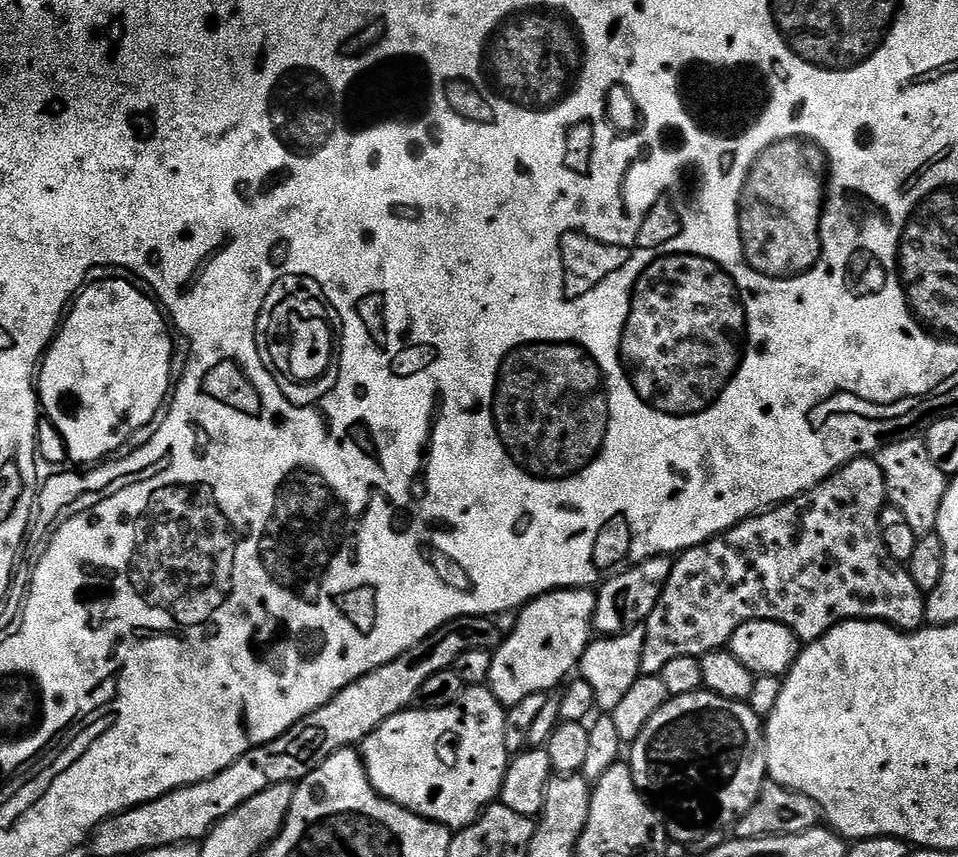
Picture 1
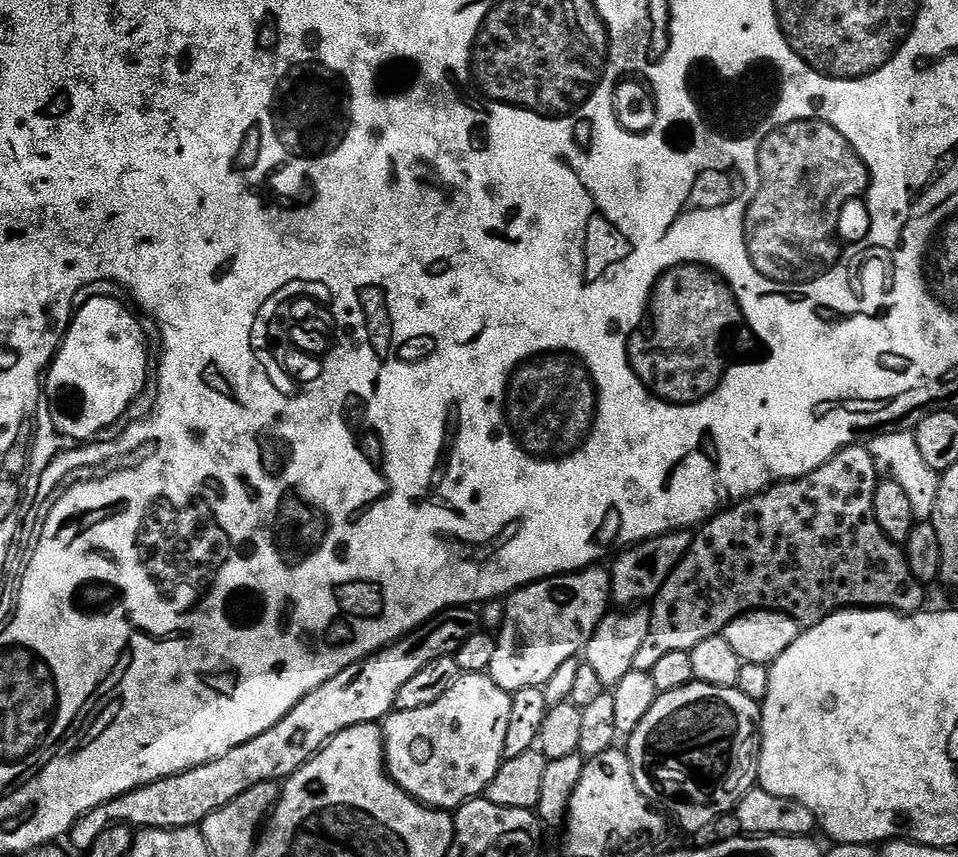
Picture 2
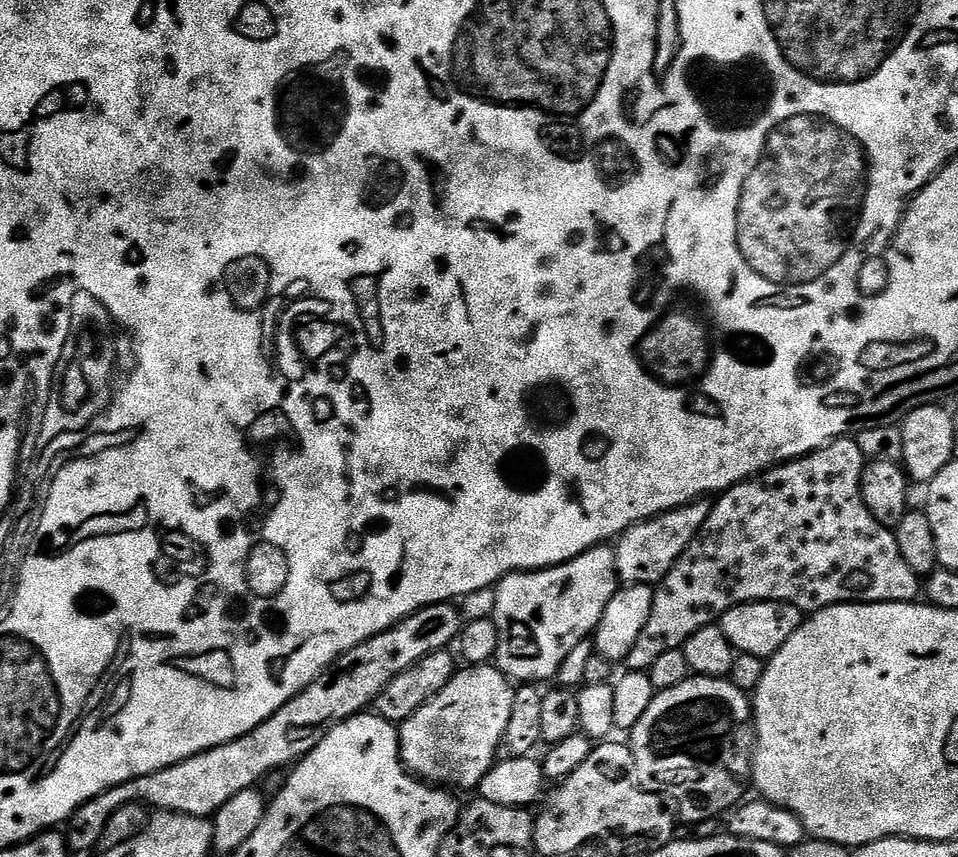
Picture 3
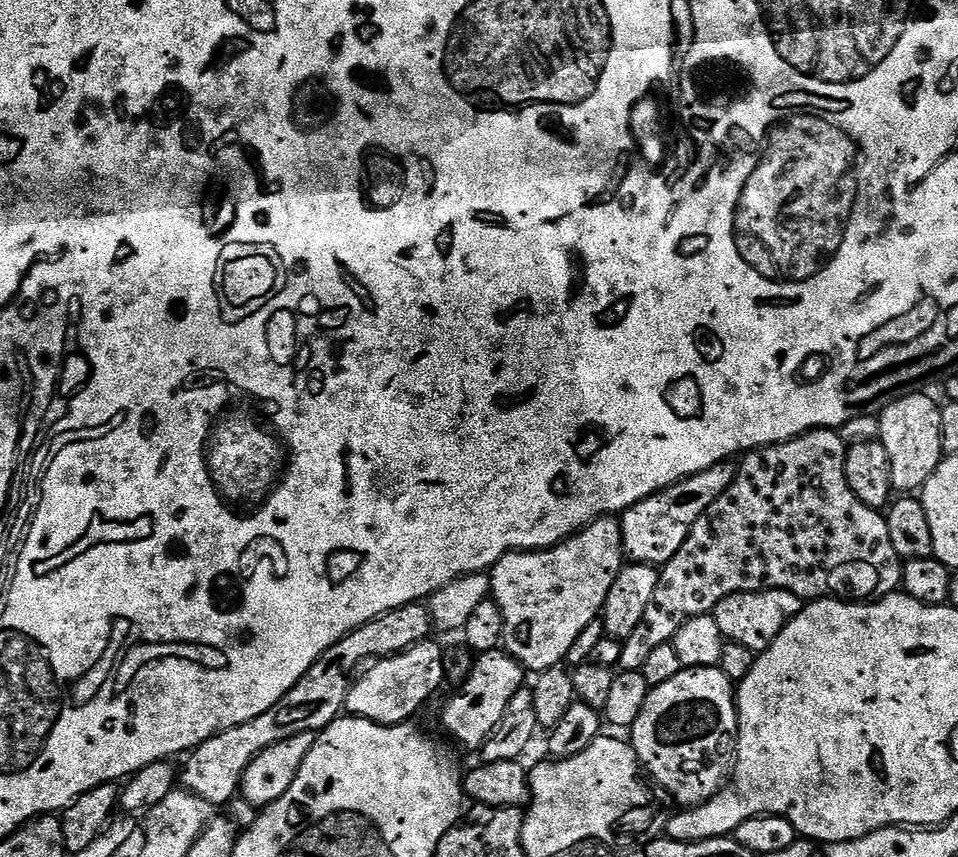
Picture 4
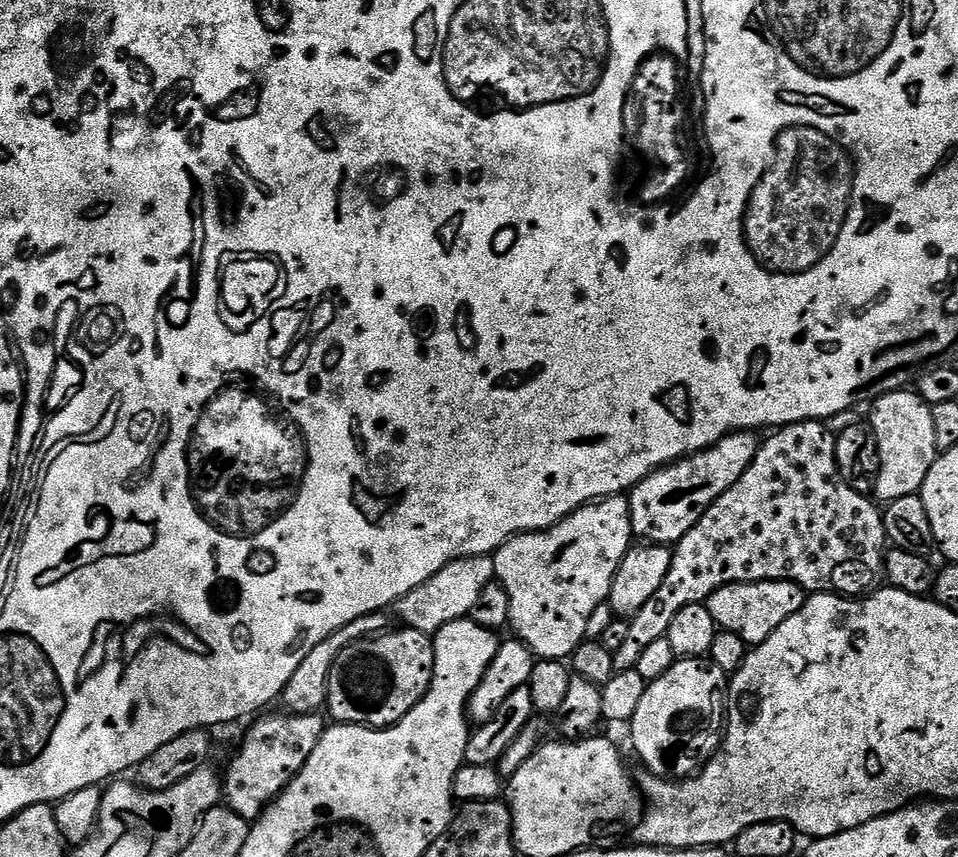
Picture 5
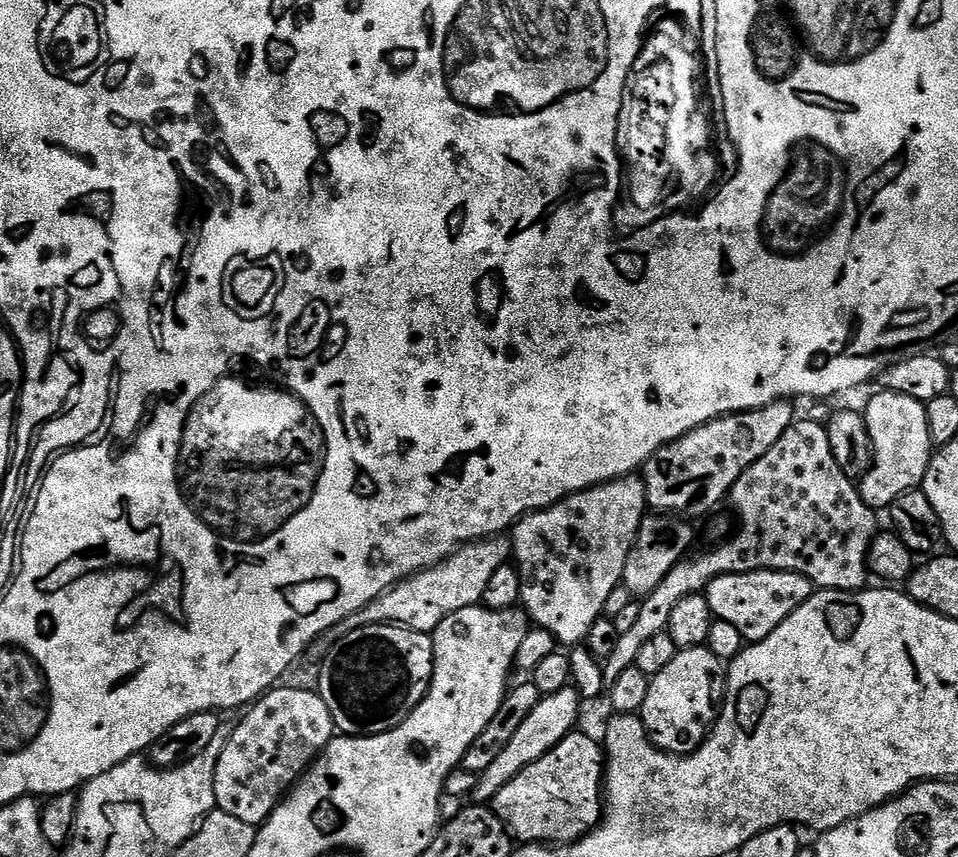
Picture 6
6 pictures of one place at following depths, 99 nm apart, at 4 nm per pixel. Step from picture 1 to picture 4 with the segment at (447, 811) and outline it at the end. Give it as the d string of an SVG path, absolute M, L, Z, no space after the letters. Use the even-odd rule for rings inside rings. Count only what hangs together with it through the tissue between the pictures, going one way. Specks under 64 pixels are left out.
M503 650L482 652L475 657L472 670L459 685L460 688L448 700L440 720L444 728L460 744L479 746L488 739L502 722L502 714L506 714L506 706L510 706L510 698L525 687L526 670L516 659Z

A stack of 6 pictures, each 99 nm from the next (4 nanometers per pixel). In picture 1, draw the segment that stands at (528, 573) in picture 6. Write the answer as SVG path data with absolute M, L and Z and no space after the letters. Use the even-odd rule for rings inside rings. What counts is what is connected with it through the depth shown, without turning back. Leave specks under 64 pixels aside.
M560 588L531 600L519 609L512 633L509 636L507 633L499 648L492 652L490 678L486 686L494 698L505 709L510 709L530 694L548 694L556 687L559 689L577 671L582 654L593 639L592 619L595 613L596 592L590 588Z

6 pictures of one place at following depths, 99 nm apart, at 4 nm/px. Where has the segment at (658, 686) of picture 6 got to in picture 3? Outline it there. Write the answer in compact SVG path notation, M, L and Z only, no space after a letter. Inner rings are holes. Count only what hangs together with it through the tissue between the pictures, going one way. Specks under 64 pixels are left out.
M689 675L678 686L657 692L642 714L642 722L632 728L635 779L645 792L654 792L667 801L675 815L688 824L723 817L741 803L740 795L750 784L753 720L754 704L749 693L738 690L731 680Z

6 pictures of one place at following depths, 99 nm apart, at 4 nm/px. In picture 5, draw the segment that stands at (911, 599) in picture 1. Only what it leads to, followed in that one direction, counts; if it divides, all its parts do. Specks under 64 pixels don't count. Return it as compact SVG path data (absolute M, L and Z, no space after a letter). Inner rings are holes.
M799 420L797 424L785 424L771 433L769 440L760 445L754 462L702 514L702 518L672 548L672 561L662 586L628 620L629 630L622 646L612 653L617 672L635 668L638 658L654 642L665 639L678 610L691 604L703 604L722 586L789 580L805 593L830 592L837 596L860 598L877 587L876 579L884 572L884 560L888 536L884 533L884 517L881 509L865 493L854 490L842 478L836 457L836 438L827 423L819 420Z

